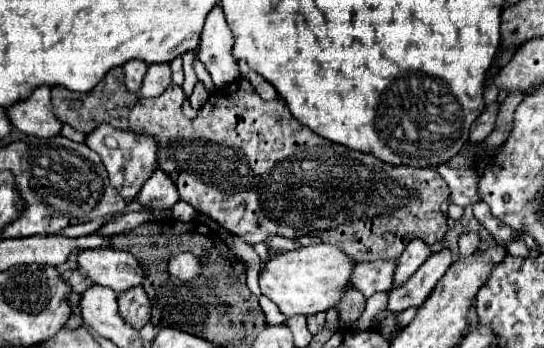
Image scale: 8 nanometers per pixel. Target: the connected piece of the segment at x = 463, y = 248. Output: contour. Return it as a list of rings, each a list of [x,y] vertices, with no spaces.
[[[466,231],[460,235],[460,257],[468,257],[472,255],[478,247],[480,247],[480,241],[482,241],[482,235],[478,231]]]

